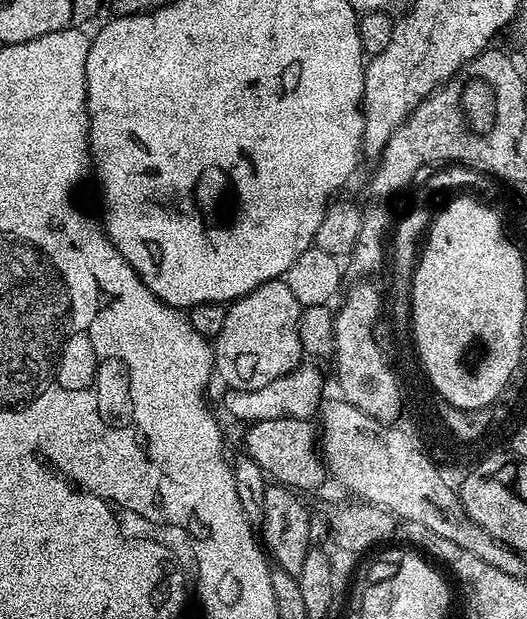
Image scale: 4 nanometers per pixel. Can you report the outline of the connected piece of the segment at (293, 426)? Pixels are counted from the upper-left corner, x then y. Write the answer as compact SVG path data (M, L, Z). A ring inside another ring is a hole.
M278 418L276 421L249 423L244 436L243 451L275 483L283 484L293 490L300 488L320 488L326 481L326 469L322 453L318 447L318 428L311 419L295 420Z

